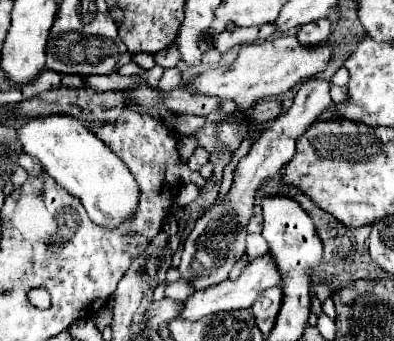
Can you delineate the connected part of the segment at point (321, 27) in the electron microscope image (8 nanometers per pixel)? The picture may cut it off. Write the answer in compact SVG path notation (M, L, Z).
M327 19L303 25L297 33L297 39L303 45L321 45L327 41L327 37L329 37L329 21Z

